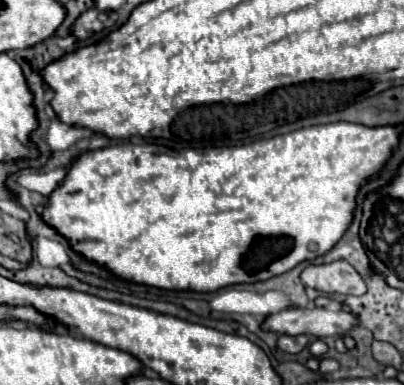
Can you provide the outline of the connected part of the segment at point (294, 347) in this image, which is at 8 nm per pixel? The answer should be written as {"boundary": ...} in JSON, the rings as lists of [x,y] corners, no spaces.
{"boundary":[[[280,335],[278,339],[278,347],[286,353],[300,353],[304,347],[308,345],[308,337],[300,335],[300,337],[288,337],[288,335]]]}

